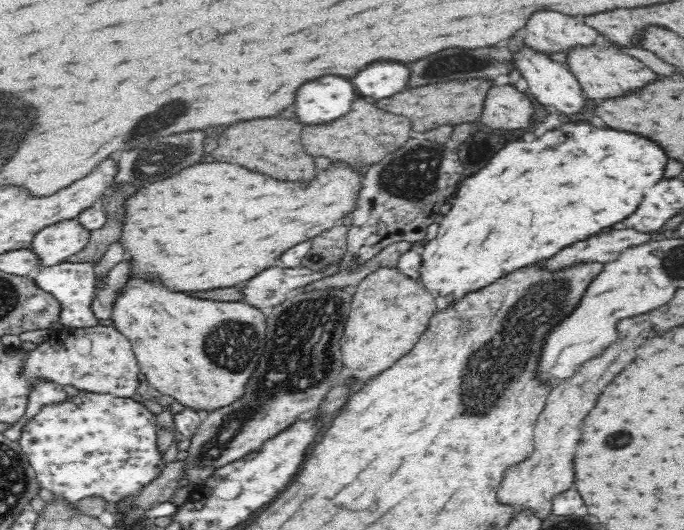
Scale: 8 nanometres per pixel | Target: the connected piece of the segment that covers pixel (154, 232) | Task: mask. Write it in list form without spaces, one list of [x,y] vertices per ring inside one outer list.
[[[226,162],[196,164],[192,168],[182,170],[180,174],[176,174],[172,178],[164,178],[164,180],[158,180],[154,184],[144,184],[136,194],[126,198],[126,202],[124,202],[124,218],[122,218],[122,224],[120,224],[120,246],[124,248],[124,252],[128,254],[128,260],[132,264],[130,278],[142,278],[142,280],[150,280],[150,282],[160,282],[164,288],[168,288],[172,292],[228,288],[228,286],[234,286],[236,282],[246,282],[246,280],[254,278],[256,274],[260,274],[262,270],[274,266],[276,258],[282,252],[286,252],[290,246],[306,240],[308,236],[320,234],[324,228],[329,229],[332,225],[340,224],[341,218],[353,211],[357,197],[356,193],[359,191],[360,185],[361,178],[358,178],[358,174],[352,172],[350,168],[340,166],[340,164],[320,172],[310,184],[298,184],[298,182],[274,180],[270,176],[262,176],[262,174],[256,174],[256,172],[252,172],[248,168],[242,168],[238,164],[226,164]]]

